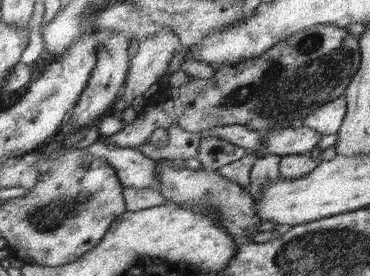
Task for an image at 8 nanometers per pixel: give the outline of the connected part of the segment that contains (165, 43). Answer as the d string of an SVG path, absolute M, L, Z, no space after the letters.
M165 25L165 27L163 27L162 30L159 30L154 36L143 40L139 44L137 54L135 54L133 59L129 62L127 78L125 78L125 92L117 106L118 109L123 110L123 106L126 105L133 106L133 100L136 96L143 96L150 86L153 86L155 83L159 83L163 74L165 74L165 71L169 68L171 58L173 58L173 56L175 56L181 49L182 45L180 38L174 34L174 30L172 30L169 25Z

